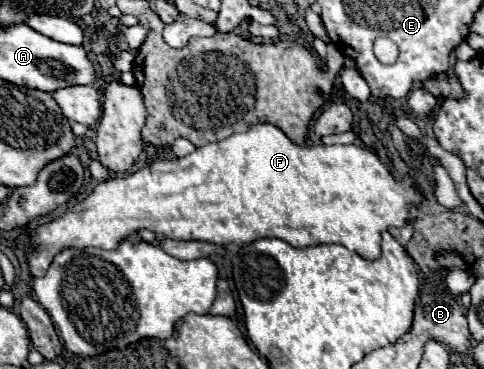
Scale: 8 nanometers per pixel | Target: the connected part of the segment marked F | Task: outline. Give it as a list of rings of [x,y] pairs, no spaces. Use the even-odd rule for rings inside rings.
[[[256,124],[252,126],[248,132],[244,134],[232,134],[230,138],[224,138],[220,142],[212,142],[206,144],[202,148],[196,148],[192,154],[184,156],[184,158],[172,158],[172,160],[156,160],[154,164],[150,164],[150,168],[142,168],[130,176],[122,176],[122,178],[108,178],[106,182],[100,182],[92,194],[88,198],[84,198],[82,202],[78,202],[74,208],[70,208],[68,212],[64,212],[60,218],[40,226],[34,234],[32,234],[32,244],[38,244],[40,248],[28,254],[28,266],[30,272],[34,276],[44,276],[52,258],[56,256],[56,252],[60,252],[66,246],[76,246],[76,248],[86,248],[86,246],[98,246],[104,250],[114,250],[118,246],[118,242],[126,236],[130,236],[132,232],[140,230],[140,228],[150,228],[152,232],[156,232],[156,236],[168,236],[168,238],[178,238],[178,240],[206,240],[218,246],[226,246],[226,244],[250,244],[258,238],[280,238],[284,242],[288,242],[294,248],[306,248],[306,246],[316,246],[316,244],[342,244],[348,250],[354,250],[356,254],[360,254],[362,258],[374,260],[378,258],[378,244],[380,244],[380,234],[384,230],[388,230],[390,226],[402,226],[406,220],[410,220],[410,208],[416,206],[422,200],[422,196],[414,190],[412,180],[404,178],[402,182],[398,182],[388,170],[386,166],[378,160],[378,156],[372,150],[366,150],[365,147],[355,146],[354,144],[334,144],[334,146],[320,146],[320,148],[300,148],[296,146],[278,126],[274,124]]]

